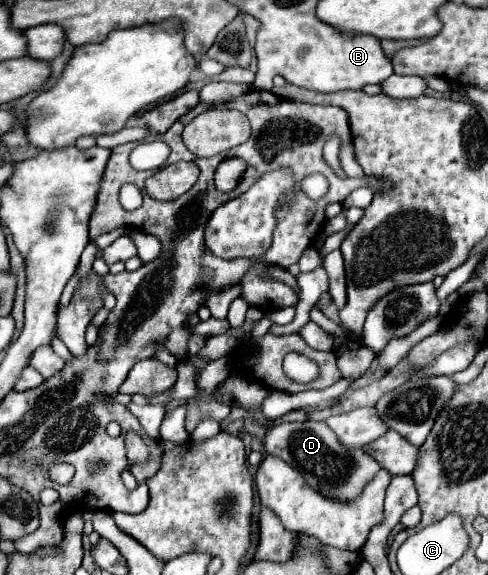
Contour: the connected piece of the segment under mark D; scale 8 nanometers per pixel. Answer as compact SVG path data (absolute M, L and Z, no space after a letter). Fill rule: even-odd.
M308 419L304 423L272 425L266 429L266 437L262 443L268 455L280 457L282 461L298 469L306 477L310 487L336 499L354 499L362 491L364 483L368 483L368 479L372 479L372 475L380 471L380 465L362 449L348 451L346 447L340 447L336 435L332 435L324 421Z

